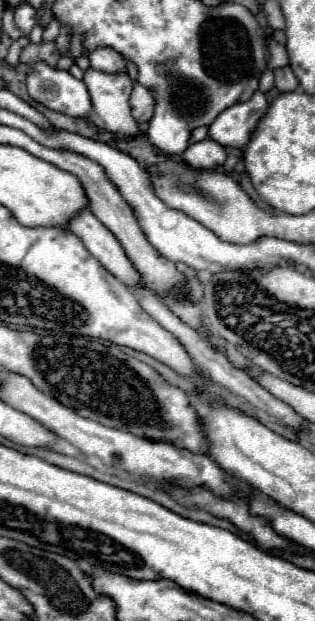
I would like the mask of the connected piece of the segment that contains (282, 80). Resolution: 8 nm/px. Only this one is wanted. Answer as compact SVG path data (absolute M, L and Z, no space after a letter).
M287 65L287 67L279 67L279 69L275 69L273 73L275 73L275 87L277 87L281 93L285 93L285 91L295 91L295 89L297 89L299 81L297 81L297 77L295 77L295 73L291 71L289 65Z

